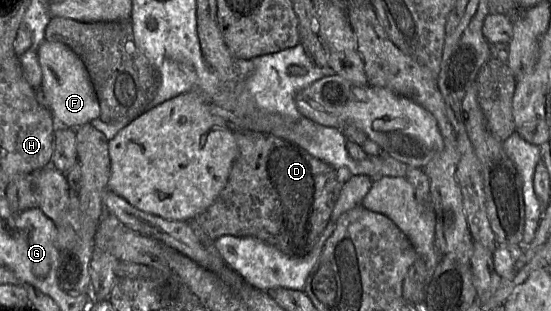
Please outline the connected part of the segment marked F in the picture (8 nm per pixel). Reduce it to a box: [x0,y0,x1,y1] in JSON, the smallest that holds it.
[37,40,99,129]

